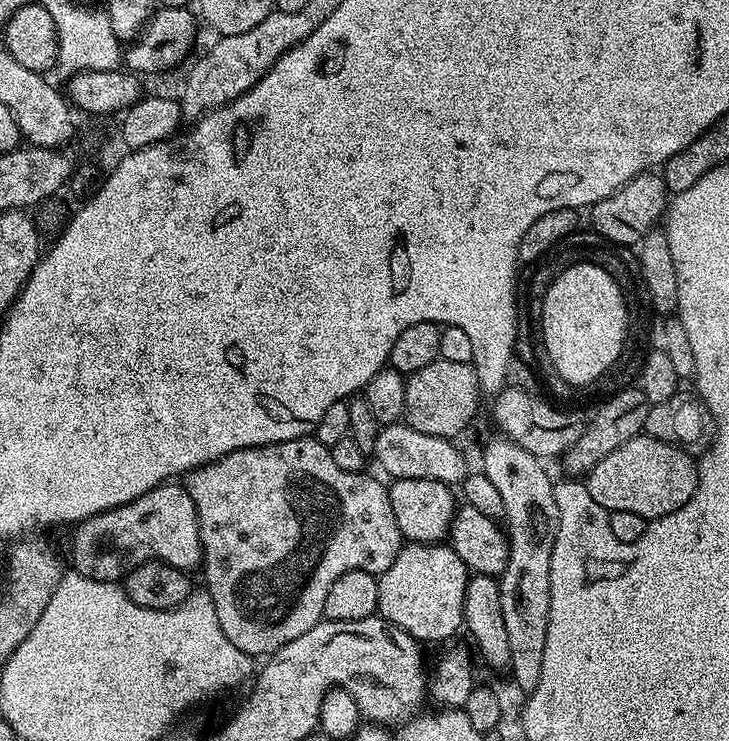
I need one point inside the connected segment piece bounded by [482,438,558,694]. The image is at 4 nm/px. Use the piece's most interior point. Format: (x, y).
(523, 484)

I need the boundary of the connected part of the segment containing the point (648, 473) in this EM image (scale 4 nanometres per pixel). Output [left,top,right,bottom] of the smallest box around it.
[586,434,698,521]

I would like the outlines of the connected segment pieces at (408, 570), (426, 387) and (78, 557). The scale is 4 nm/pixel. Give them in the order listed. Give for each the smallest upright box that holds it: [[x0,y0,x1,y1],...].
[[377,542,470,642],[403,359,482,438],[72,482,204,582]]

